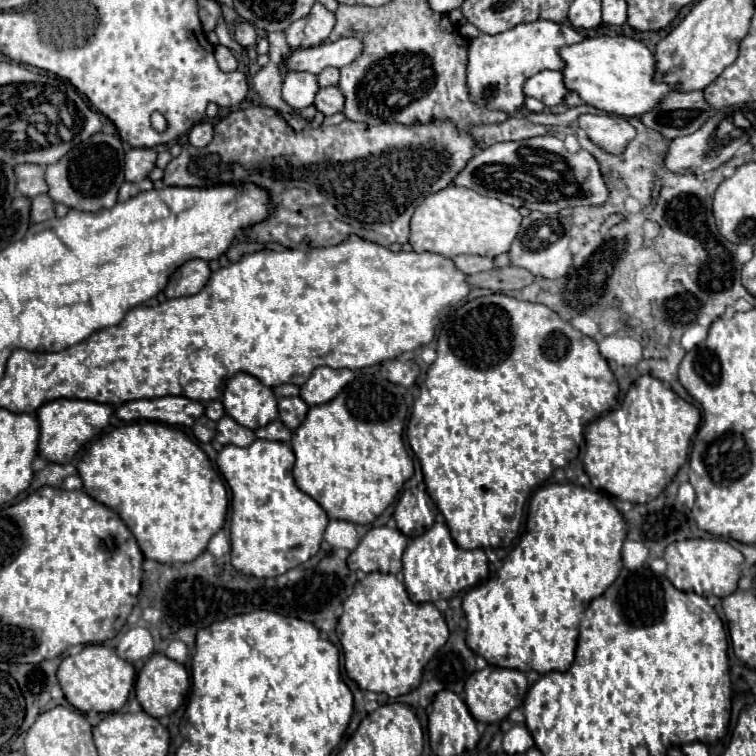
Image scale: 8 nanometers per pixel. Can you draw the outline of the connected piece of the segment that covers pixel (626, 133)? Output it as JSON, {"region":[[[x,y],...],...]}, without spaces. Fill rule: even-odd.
{"region":[[[582,114],[578,126],[594,144],[612,154],[620,154],[636,136],[634,126],[626,118],[614,114]]]}

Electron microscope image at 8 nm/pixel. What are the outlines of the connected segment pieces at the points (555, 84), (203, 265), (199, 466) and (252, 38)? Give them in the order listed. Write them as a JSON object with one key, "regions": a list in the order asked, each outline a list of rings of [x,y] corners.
{"regions":[[[[542,70],[524,84],[524,96],[532,96],[544,102],[546,106],[560,104],[566,92],[568,90],[564,88],[562,72],[554,72],[554,70]]],[[[190,260],[172,274],[164,294],[166,294],[166,298],[180,298],[180,296],[198,294],[208,284],[210,274],[212,272],[208,268],[208,262]]],[[[132,422],[116,428],[114,432],[98,438],[90,444],[78,464],[78,474],[84,482],[84,490],[98,502],[116,510],[126,522],[144,558],[160,564],[192,562],[208,546],[210,538],[224,526],[228,512],[228,492],[222,478],[212,470],[208,456],[192,442],[182,430],[166,426],[162,422]]],[[[250,22],[238,24],[236,30],[234,30],[234,40],[236,40],[238,44],[242,44],[244,48],[256,44],[256,30],[254,30],[254,26],[252,26]]]]}

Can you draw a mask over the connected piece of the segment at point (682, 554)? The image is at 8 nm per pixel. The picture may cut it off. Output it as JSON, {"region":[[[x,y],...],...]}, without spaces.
{"region":[[[688,538],[682,542],[672,542],[664,550],[664,560],[668,564],[666,578],[682,592],[692,590],[699,595],[728,596],[738,588],[740,564],[744,556],[720,538]]]}

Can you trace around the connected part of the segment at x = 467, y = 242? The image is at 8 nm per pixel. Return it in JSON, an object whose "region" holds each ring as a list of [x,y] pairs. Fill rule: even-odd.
{"region":[[[448,186],[436,194],[430,194],[414,212],[410,220],[410,244],[414,252],[434,252],[446,258],[460,254],[472,256],[498,256],[510,250],[514,236],[518,234],[522,216],[510,204],[498,198],[486,198],[474,190]]]}

